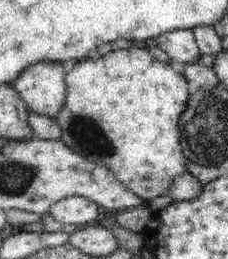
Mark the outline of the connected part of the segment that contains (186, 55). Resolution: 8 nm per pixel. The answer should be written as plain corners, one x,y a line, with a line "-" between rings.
177,29
155,37
156,43
172,59
186,65
190,62
200,62
201,51
196,43
191,29

